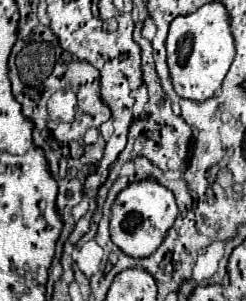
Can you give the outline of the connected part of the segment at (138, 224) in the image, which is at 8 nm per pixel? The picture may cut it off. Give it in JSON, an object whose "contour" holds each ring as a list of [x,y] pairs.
{"contour":[[[144,179],[140,183],[128,185],[112,205],[110,235],[112,241],[130,257],[150,257],[166,237],[166,231],[174,225],[178,217],[178,207],[172,191],[156,183],[154,179]]]}

